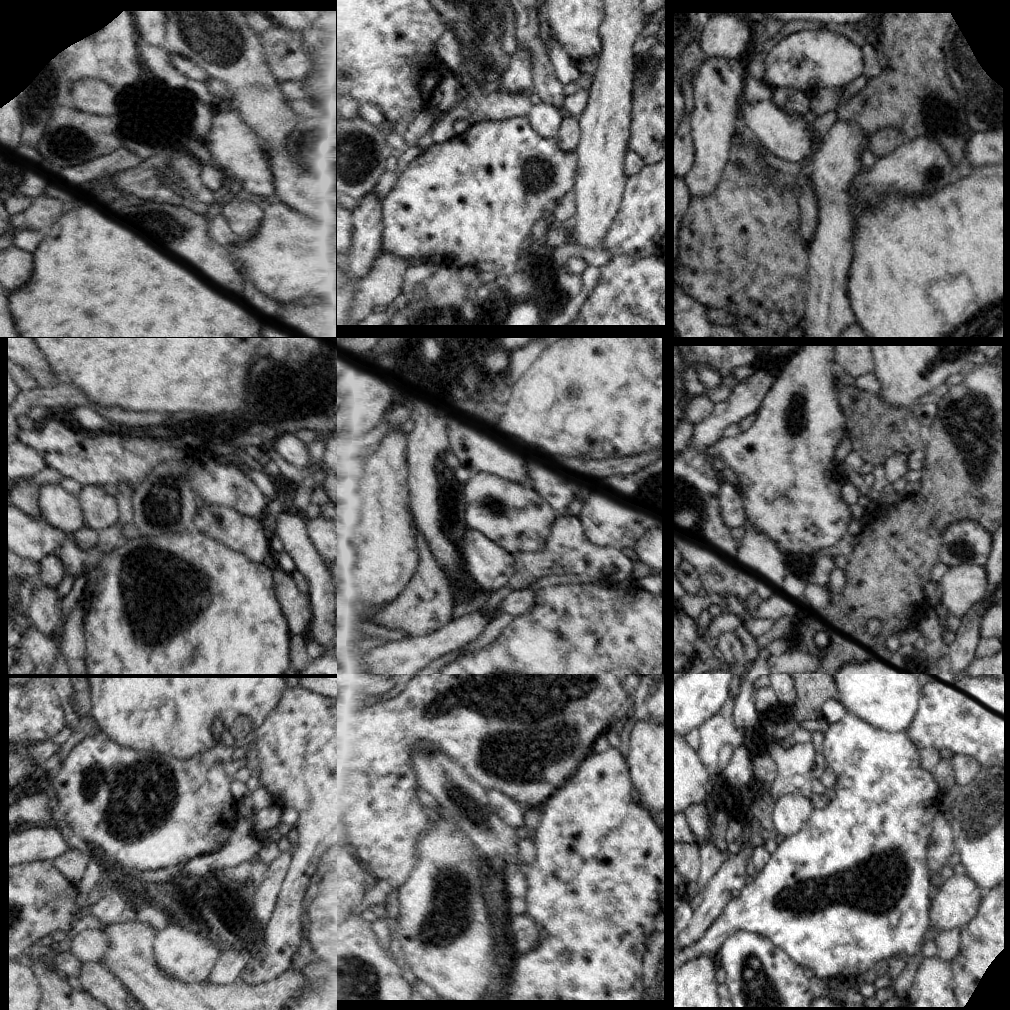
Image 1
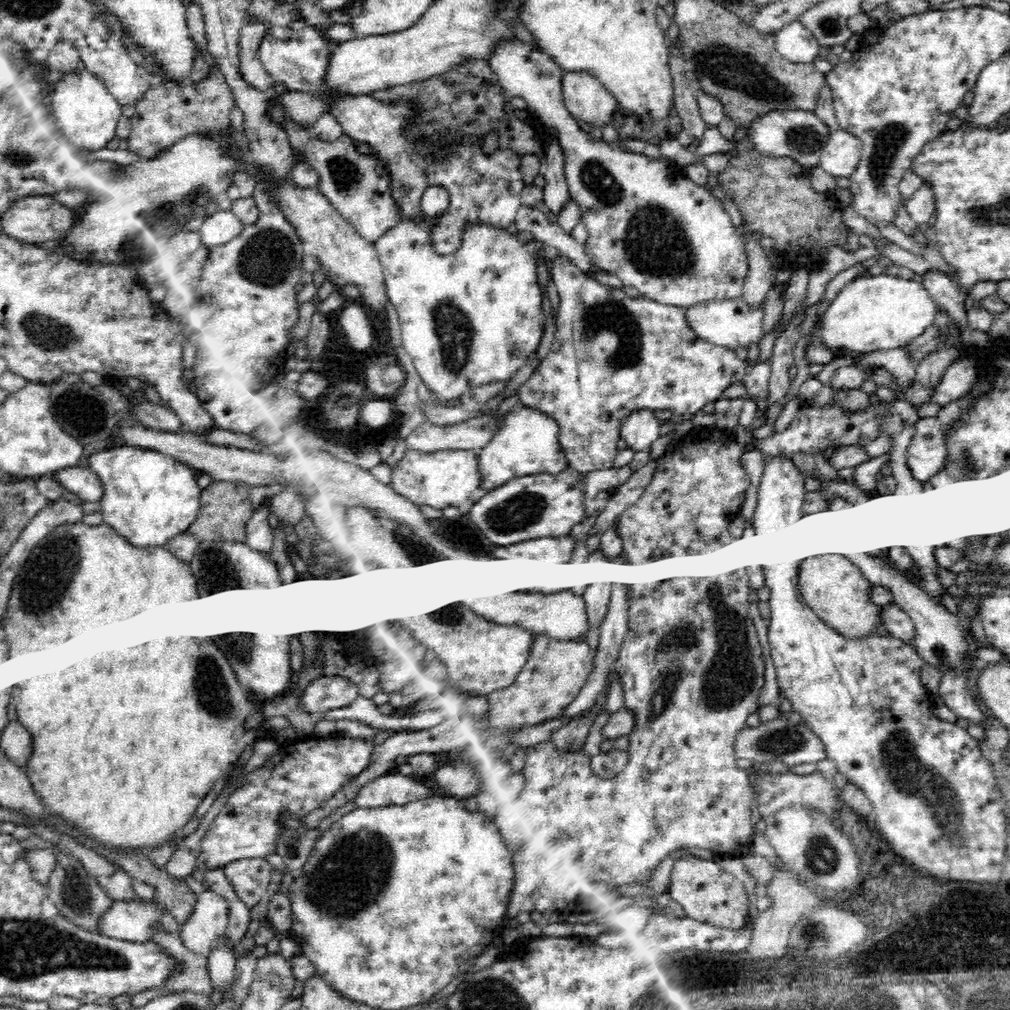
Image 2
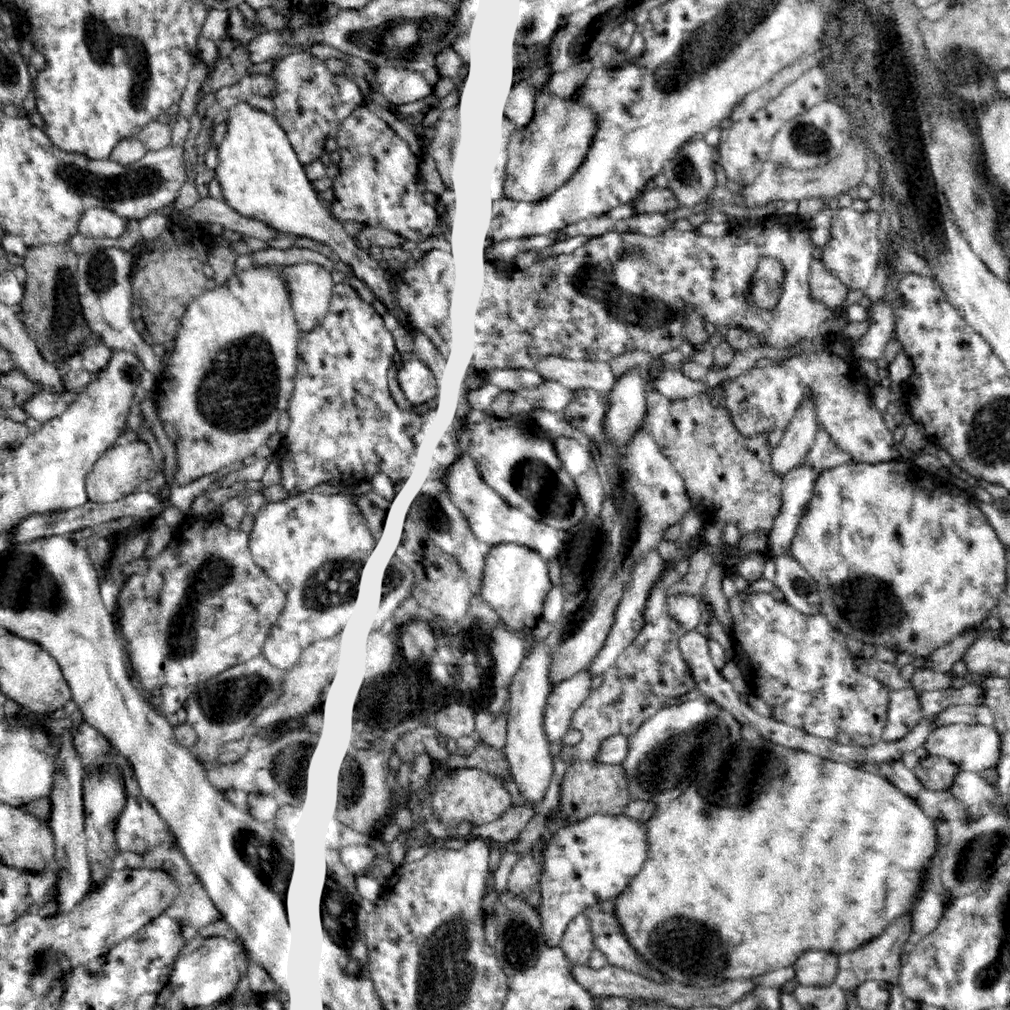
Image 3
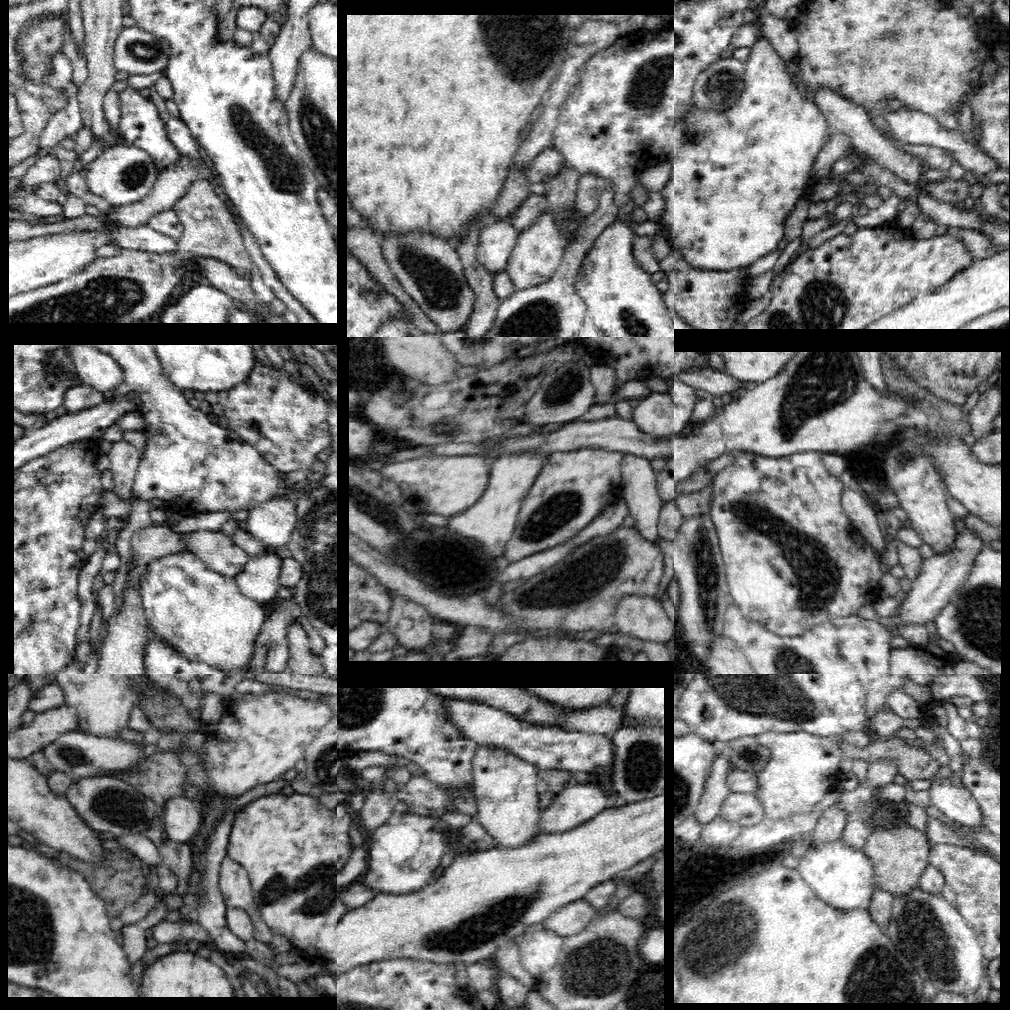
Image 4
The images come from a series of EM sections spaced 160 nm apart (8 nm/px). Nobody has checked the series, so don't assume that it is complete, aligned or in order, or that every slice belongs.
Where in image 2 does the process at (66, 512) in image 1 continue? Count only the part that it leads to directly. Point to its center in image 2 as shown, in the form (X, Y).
(208, 921)

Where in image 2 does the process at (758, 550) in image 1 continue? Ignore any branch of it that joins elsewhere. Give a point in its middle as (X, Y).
(734, 324)

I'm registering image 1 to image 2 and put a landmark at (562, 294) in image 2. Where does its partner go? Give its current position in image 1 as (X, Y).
(680, 456)

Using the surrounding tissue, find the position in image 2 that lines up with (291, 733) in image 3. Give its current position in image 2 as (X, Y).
(306, 248)

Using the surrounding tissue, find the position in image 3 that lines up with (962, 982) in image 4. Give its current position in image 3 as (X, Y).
(726, 709)

